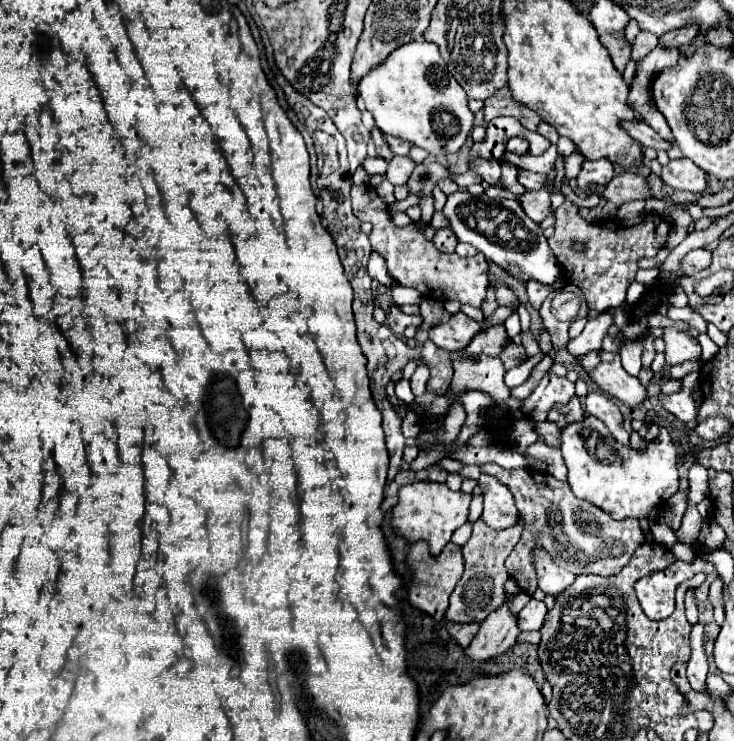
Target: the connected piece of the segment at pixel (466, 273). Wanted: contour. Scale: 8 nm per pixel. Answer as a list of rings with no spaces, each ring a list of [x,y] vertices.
[[[353,186],[351,188],[351,200],[353,200],[353,214],[359,220],[367,220],[373,224],[373,230],[369,234],[373,250],[377,250],[389,268],[389,274],[401,284],[419,290],[429,300],[457,300],[463,304],[471,304],[475,308],[481,308],[485,302],[485,294],[489,288],[487,280],[487,262],[485,256],[475,254],[473,258],[461,258],[457,254],[443,254],[439,252],[433,242],[429,242],[423,232],[409,224],[405,228],[399,228],[391,222],[389,206],[377,196],[373,186]]]

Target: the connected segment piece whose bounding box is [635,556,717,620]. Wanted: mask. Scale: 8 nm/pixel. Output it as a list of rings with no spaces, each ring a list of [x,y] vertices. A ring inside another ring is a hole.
[[[695,556],[693,562],[675,560],[673,564],[669,564],[667,570],[641,578],[635,584],[635,592],[637,592],[637,598],[639,598],[641,608],[647,614],[647,618],[651,618],[651,620],[667,618],[673,612],[675,588],[697,572],[709,574],[709,582],[713,582],[717,578],[715,566],[709,560],[703,560],[699,556]]]

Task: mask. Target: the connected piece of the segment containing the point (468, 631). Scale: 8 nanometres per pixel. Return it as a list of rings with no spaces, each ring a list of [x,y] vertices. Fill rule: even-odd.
[[[451,624],[449,626],[449,634],[451,638],[461,646],[461,648],[467,648],[469,642],[473,640],[475,632],[479,630],[479,624]]]

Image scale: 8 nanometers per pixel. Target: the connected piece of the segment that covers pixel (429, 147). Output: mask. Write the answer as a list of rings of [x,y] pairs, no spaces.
[[[413,40],[393,50],[385,64],[369,70],[359,80],[357,92],[383,134],[407,140],[435,156],[457,152],[473,128],[465,90],[449,76],[439,48],[427,40]]]

